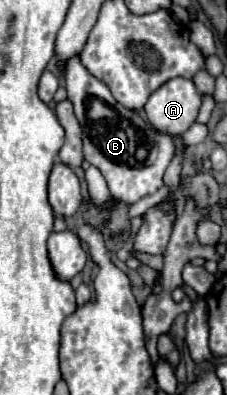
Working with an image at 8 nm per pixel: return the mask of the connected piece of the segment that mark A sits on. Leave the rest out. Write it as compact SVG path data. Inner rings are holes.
M185 78L167 80L153 92L145 104L147 120L159 130L173 136L183 134L197 118L201 94L195 84Z

